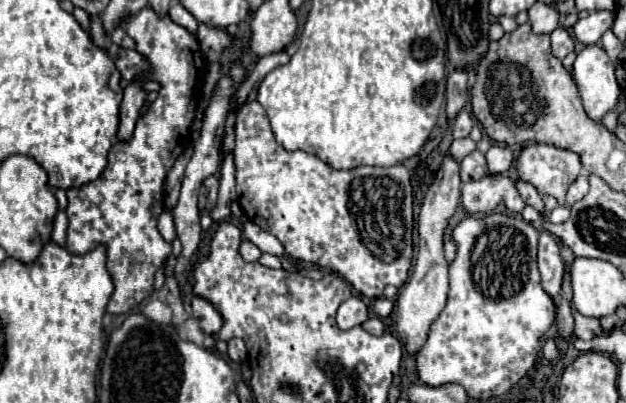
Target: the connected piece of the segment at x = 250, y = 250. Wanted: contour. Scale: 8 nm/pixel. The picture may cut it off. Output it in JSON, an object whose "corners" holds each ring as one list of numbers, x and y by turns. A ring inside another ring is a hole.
{"corners":[[243,240,241,242,241,246,239,246,239,254,243,256,243,260,245,262,257,262,259,258,261,258,261,250,253,244,253,242,249,242,249,240]]}

